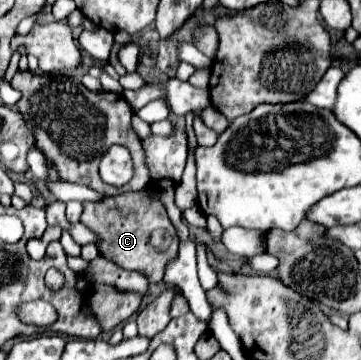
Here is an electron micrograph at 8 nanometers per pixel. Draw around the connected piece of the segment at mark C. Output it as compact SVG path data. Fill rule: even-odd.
M147 187L137 193L123 193L119 197L105 197L97 203L83 203L83 215L81 223L87 225L91 231L99 235L99 251L103 257L113 261L115 265L127 270L136 270L143 273L149 283L160 282L164 275L165 265L177 257L177 239L173 237L173 243L167 251L157 251L149 245L149 235L155 229L173 231L171 221L167 217L165 205L159 201L159 191L153 187Z

